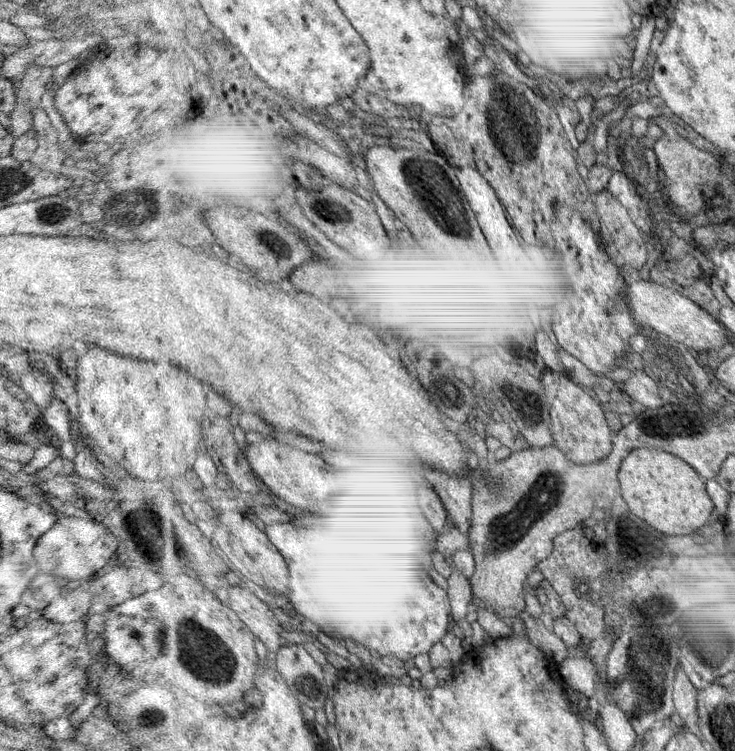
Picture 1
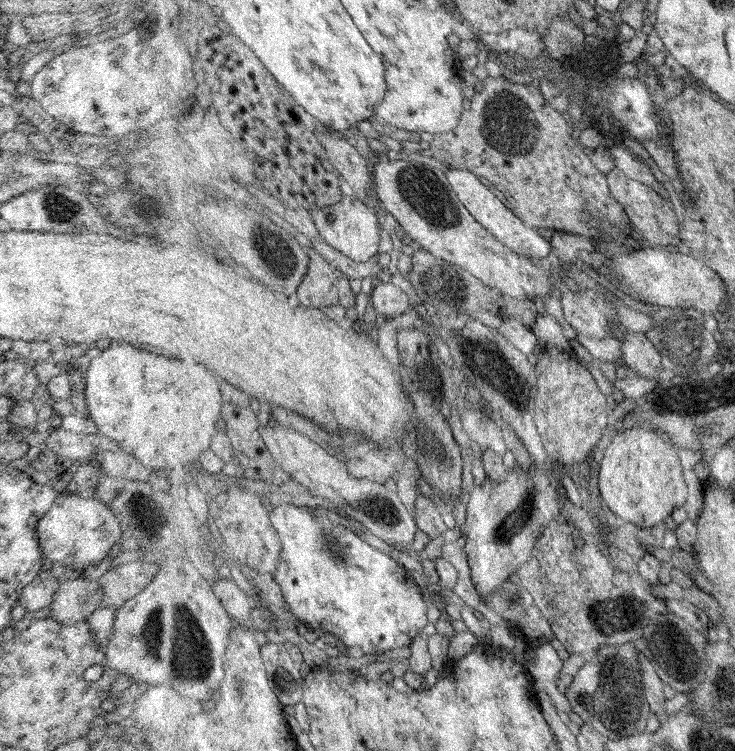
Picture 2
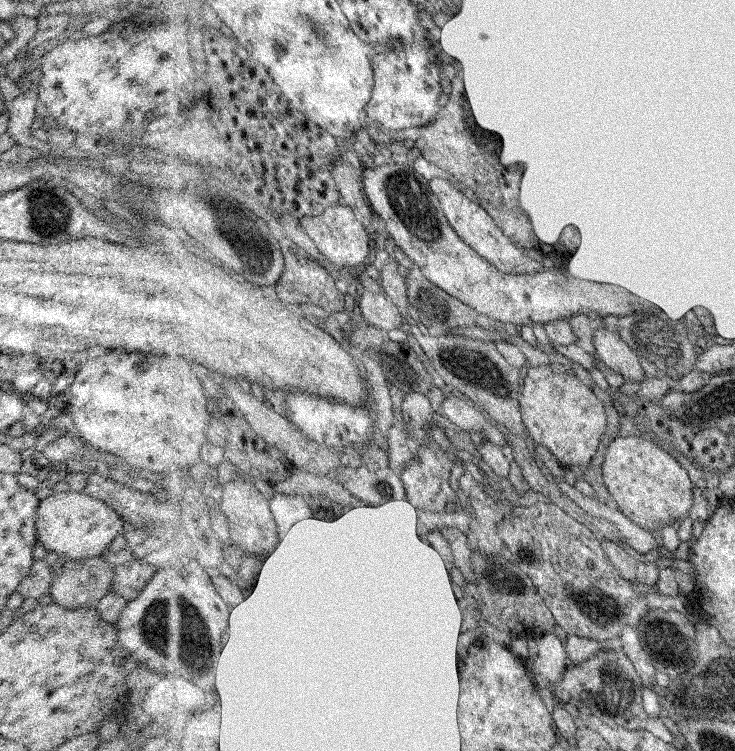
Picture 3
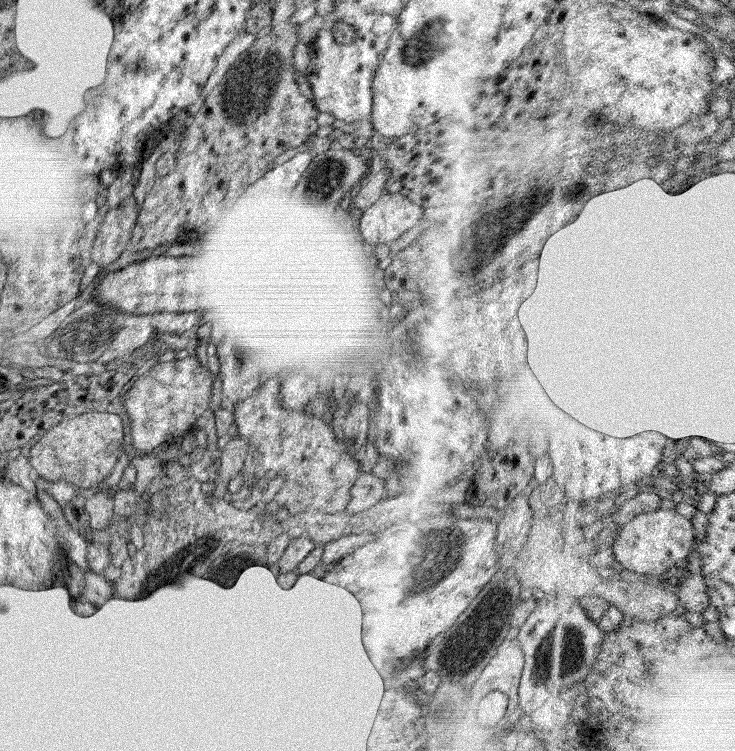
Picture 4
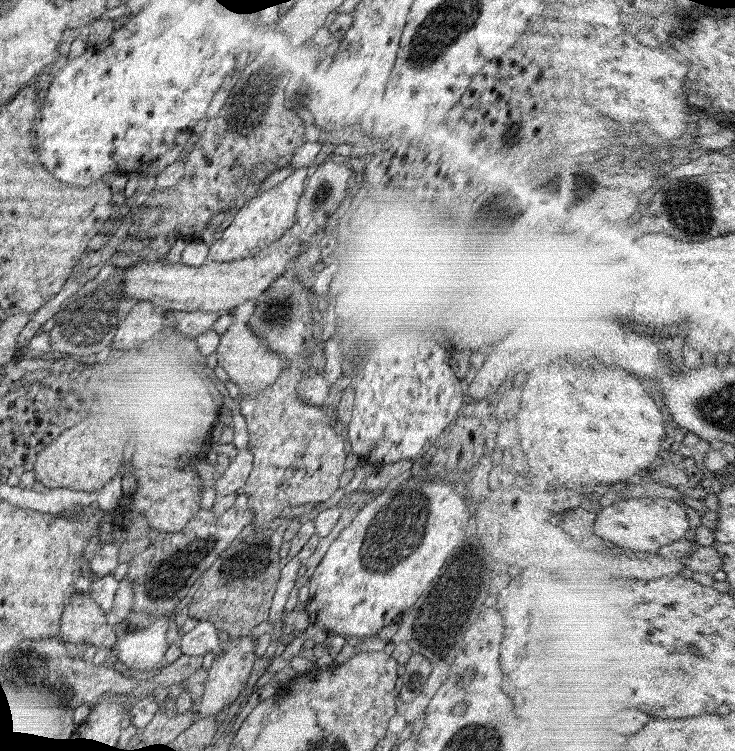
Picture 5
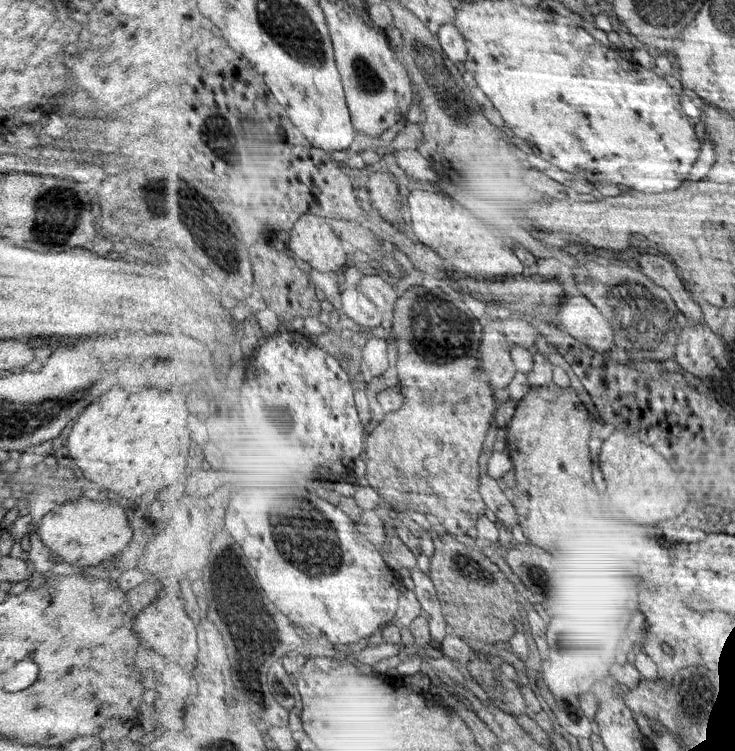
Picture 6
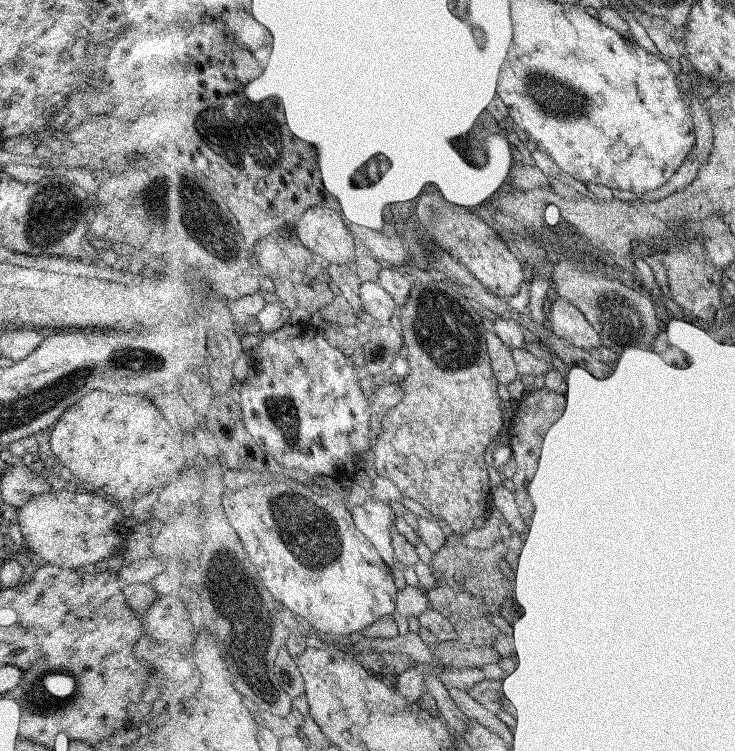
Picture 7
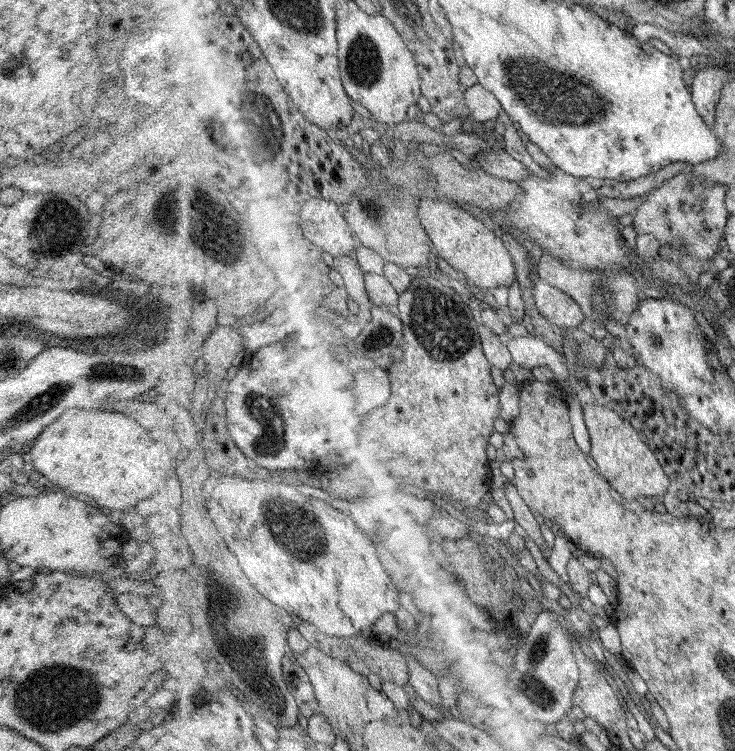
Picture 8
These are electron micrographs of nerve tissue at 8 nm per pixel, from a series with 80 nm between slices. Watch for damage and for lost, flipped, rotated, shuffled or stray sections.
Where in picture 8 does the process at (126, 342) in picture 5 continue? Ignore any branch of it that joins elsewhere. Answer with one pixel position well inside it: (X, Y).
(557, 308)

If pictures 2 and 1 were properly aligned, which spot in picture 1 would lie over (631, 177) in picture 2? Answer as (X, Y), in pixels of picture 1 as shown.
(611, 205)

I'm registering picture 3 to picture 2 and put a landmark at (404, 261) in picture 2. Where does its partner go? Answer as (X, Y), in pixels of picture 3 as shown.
(395, 277)

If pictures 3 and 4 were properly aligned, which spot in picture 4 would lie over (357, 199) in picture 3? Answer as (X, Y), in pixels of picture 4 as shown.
(372, 183)

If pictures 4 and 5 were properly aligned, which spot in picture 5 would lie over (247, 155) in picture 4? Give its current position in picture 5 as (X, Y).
(240, 176)

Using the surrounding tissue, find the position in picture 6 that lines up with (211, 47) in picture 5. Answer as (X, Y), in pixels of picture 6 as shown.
(505, 59)

